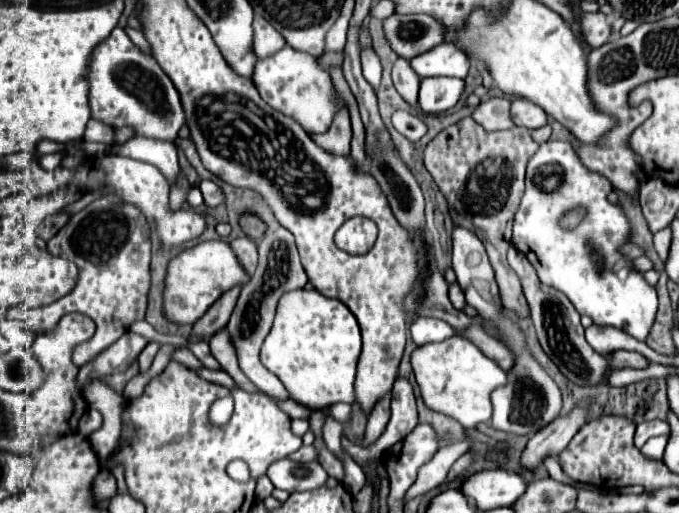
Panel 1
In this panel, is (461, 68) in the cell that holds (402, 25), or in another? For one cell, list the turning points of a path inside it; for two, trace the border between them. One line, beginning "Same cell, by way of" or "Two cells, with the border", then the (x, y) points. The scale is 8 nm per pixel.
Two cells, with the border (410, 61), (415, 56), (429, 52), (435, 46), (439, 46), (439, 44), (443, 44), (446, 41)

